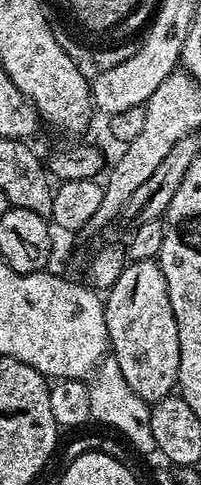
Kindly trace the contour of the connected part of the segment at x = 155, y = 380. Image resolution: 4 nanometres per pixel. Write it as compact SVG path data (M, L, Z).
M157 260L129 262L105 298L109 346L127 384L149 403L164 399L176 387L178 329L166 279Z

